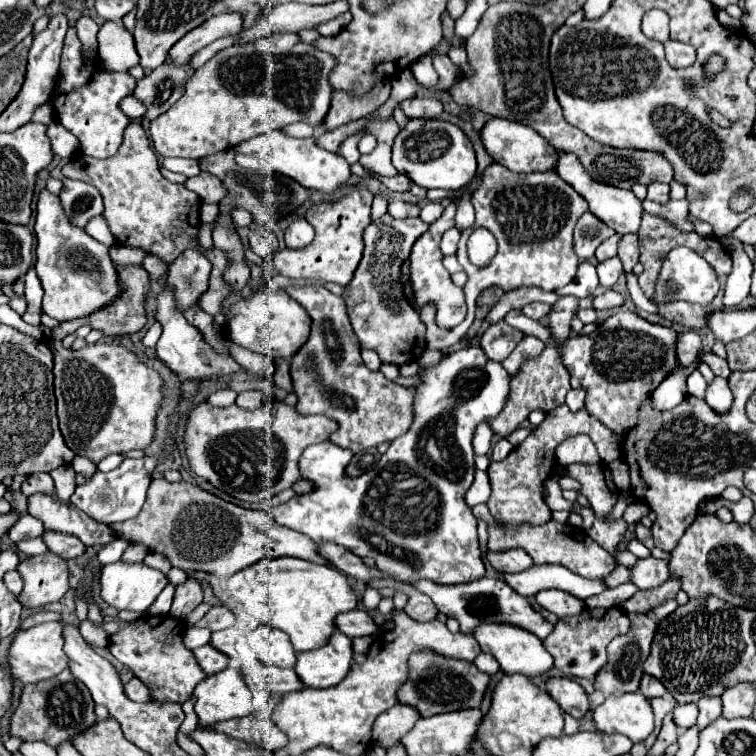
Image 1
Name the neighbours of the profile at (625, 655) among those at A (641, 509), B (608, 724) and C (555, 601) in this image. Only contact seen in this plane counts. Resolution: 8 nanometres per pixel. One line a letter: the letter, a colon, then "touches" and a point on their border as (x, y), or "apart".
A: apart
B: touches (622, 693)
C: apart

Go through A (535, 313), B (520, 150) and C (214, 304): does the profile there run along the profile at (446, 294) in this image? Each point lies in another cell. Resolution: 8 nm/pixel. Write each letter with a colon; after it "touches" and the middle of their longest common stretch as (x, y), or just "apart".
A: apart
B: apart
C: apart

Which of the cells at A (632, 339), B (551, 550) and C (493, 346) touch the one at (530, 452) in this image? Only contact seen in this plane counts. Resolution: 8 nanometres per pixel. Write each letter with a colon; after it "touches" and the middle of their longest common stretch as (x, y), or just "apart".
A: touches (599, 420)
B: touches (517, 526)
C: apart

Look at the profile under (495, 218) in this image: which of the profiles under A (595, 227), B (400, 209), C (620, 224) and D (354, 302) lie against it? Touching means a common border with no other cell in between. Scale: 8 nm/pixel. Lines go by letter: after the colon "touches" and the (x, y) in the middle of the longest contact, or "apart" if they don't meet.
A: touches (572, 236)
B: apart
C: touches (572, 187)
D: touches (425, 331)

